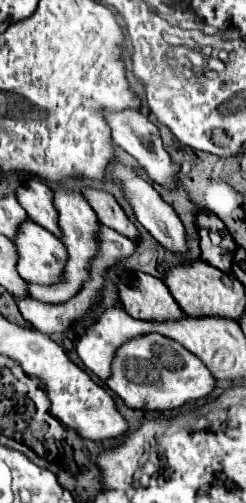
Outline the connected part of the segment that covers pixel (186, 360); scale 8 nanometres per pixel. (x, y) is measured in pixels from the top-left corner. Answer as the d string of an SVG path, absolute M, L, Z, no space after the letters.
M145 334L121 344L111 360L111 376L105 384L123 398L129 408L171 410L185 402L199 400L213 390L213 376L197 356L161 334Z

